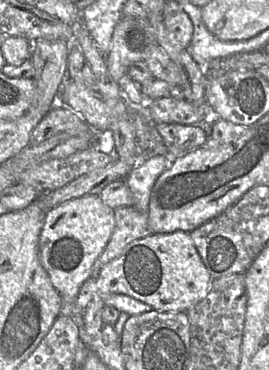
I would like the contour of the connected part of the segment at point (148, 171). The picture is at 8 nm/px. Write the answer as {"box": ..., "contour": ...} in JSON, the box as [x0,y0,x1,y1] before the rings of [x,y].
{"box":[126,155,171,214],"contour":[[[169,155],[150,156],[126,177],[134,198],[133,207],[138,211],[148,214],[154,184],[164,171],[171,168],[171,160]]]}

